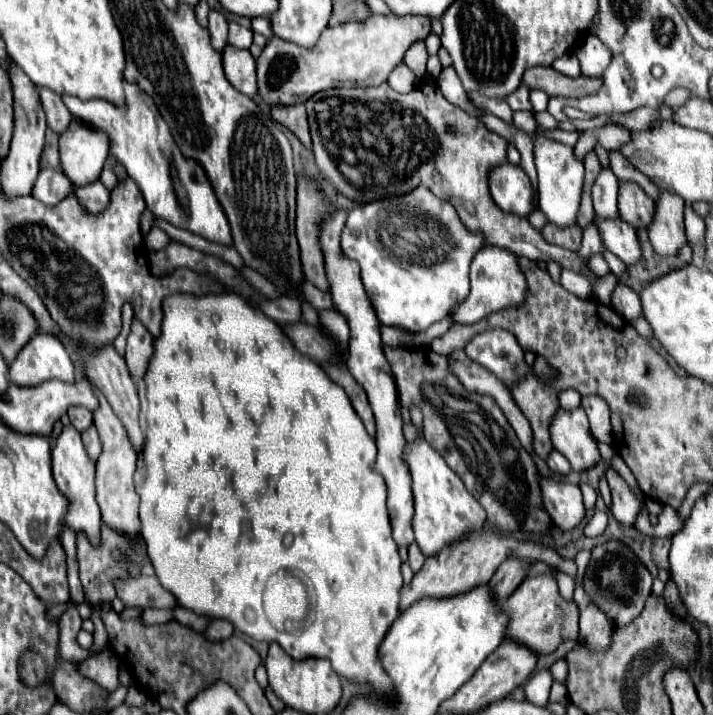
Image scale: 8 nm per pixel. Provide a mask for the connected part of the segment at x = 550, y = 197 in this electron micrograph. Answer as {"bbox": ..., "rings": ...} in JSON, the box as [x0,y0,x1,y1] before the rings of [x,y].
{"bbox":[534,132,584,226],"rings":[[[536,132],[534,142],[534,162],[538,166],[538,188],[540,188],[540,210],[546,214],[548,222],[556,226],[576,224],[576,214],[580,206],[580,194],[584,184],[584,162],[572,158],[572,148],[546,138]]]}

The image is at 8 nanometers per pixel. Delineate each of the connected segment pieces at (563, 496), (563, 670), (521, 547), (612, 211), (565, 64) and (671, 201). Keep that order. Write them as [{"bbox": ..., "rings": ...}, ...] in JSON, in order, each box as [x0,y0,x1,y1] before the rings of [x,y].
[{"bbox":[538,478,584,530],"rings":[[[538,478],[542,490],[542,506],[548,512],[554,526],[562,530],[572,530],[584,518],[582,492],[578,486],[568,482],[556,482],[552,478]]]},{"bbox":[550,660,568,684],"rings":[[[558,660],[558,662],[550,668],[550,674],[552,674],[552,678],[554,678],[556,682],[564,684],[564,682],[566,682],[566,674],[568,674],[568,666],[566,666],[566,662],[564,662],[564,660]]]},{"bbox":[400,528,578,612],"rings":[[[480,528],[480,530],[472,532],[472,534],[468,534],[466,538],[458,540],[458,542],[452,542],[452,544],[444,546],[440,552],[436,552],[436,554],[426,558],[426,564],[422,566],[422,570],[416,572],[412,582],[408,586],[404,586],[402,592],[400,592],[400,608],[402,608],[402,612],[408,606],[412,606],[412,602],[416,602],[420,598],[426,598],[426,596],[432,596],[432,598],[456,596],[456,594],[472,590],[478,584],[488,582],[492,578],[492,574],[496,572],[496,568],[500,566],[500,562],[504,562],[508,556],[528,558],[528,560],[534,560],[534,562],[536,560],[546,562],[548,566],[560,568],[562,572],[570,574],[574,580],[576,580],[576,574],[578,574],[578,568],[576,568],[574,560],[558,556],[558,552],[554,548],[550,548],[550,546],[546,546],[542,542],[516,540],[512,536],[492,532],[490,528]]]},{"bbox":[592,170,618,218],"rings":[[[612,170],[610,174],[600,172],[592,186],[592,200],[596,214],[602,218],[618,218],[618,180]]]},{"bbox":[552,52,580,78],"rings":[[[568,52],[566,56],[554,60],[554,62],[552,62],[552,68],[558,70],[558,72],[562,72],[562,74],[566,74],[566,76],[570,76],[570,78],[580,76],[580,66],[578,66],[578,62],[576,62],[576,56],[570,54],[570,52]]]},{"bbox":[648,192,688,256],"rings":[[[660,192],[656,220],[648,228],[650,242],[660,256],[676,256],[688,244],[684,234],[684,200],[676,194]]]}]

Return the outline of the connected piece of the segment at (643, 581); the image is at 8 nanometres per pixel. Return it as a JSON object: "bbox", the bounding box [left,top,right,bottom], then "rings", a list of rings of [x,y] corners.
{"bbox":[584,540,652,626],"rings":[[[608,540],[592,548],[590,564],[584,572],[584,590],[592,598],[592,602],[608,616],[608,620],[616,626],[628,626],[634,618],[642,614],[646,598],[652,592],[652,576],[648,568],[640,562],[640,558],[622,542]]]}

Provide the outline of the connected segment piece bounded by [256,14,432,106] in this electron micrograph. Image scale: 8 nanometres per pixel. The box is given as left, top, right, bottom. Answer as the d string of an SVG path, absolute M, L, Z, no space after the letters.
M372 14L370 18L362 22L346 22L336 28L326 28L320 34L320 40L312 48L302 48L292 42L284 42L282 38L272 36L262 50L260 58L256 60L258 64L258 94L268 102L276 104L298 104L306 102L312 94L320 90L330 90L330 88L366 88L366 86L380 86L382 82L388 80L388 74L404 62L406 50L418 42L426 40L428 34L432 32L432 22L428 16L396 16L396 14Z

